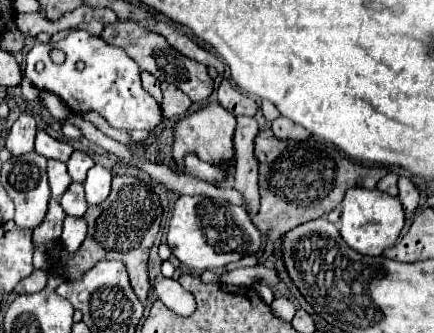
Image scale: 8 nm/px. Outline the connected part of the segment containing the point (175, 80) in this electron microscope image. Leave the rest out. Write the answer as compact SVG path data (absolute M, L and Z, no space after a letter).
M117 20L113 24L107 24L101 32L101 38L107 42L107 44L113 44L113 46L119 46L127 52L129 58L133 58L141 70L147 70L149 74L153 74L157 80L161 82L171 82L175 86L179 86L189 98L191 102L203 102L211 92L213 92L213 80L211 76L207 74L207 66L195 62L195 60L189 60L185 58L181 52L177 52L175 48L171 48L167 44L167 40L157 34L157 32L151 32L151 30L145 30L143 26L139 26L137 22L131 22L131 20Z

